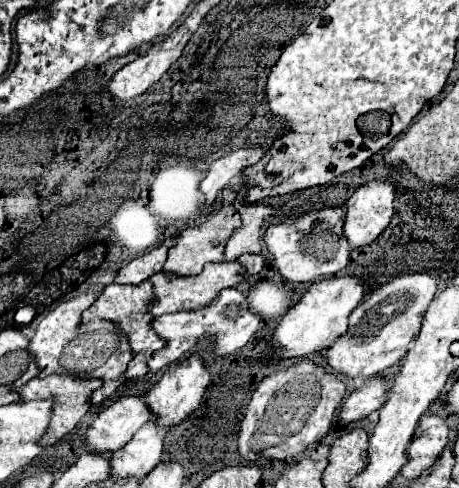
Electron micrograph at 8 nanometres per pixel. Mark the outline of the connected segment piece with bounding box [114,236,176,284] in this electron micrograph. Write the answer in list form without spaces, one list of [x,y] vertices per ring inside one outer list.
[[[176,236],[164,240],[158,248],[154,248],[152,252],[128,262],[116,276],[114,282],[118,284],[140,284],[144,280],[148,280],[152,274],[160,272],[164,262],[166,262],[166,252],[176,244]]]

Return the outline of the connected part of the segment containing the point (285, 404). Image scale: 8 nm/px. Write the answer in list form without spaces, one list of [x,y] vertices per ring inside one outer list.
[[[300,360],[290,368],[272,372],[258,384],[240,424],[240,458],[250,464],[290,460],[302,454],[308,446],[322,442],[332,428],[334,412],[342,402],[344,392],[346,384],[334,372],[326,372],[310,360]]]

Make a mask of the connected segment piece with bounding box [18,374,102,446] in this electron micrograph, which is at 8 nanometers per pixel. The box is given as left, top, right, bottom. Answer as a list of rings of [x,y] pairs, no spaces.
[[[52,374],[52,376],[44,376],[44,378],[30,380],[26,386],[22,386],[18,390],[18,394],[20,394],[22,400],[54,400],[52,422],[50,422],[50,428],[48,428],[46,436],[42,438],[42,444],[50,446],[50,444],[62,440],[80,422],[80,418],[92,406],[90,404],[92,392],[98,390],[100,386],[102,386],[102,380],[94,380],[94,378],[84,380],[84,378],[76,378],[76,376],[58,376],[58,374]]]

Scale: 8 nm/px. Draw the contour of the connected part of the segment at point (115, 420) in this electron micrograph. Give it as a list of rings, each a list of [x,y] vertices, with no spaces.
[[[124,396],[104,408],[92,426],[86,430],[86,452],[114,452],[120,450],[130,438],[150,420],[150,410],[142,396]]]

